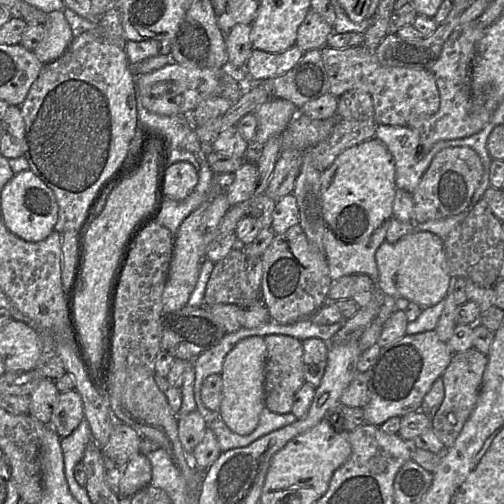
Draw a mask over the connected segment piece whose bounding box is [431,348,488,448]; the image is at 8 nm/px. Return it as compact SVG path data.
M470 348L464 352L455 353L442 375L444 382L444 399L438 411L432 417L431 423L434 433L446 448L454 444L477 404L487 363L487 355L484 355L475 348Z

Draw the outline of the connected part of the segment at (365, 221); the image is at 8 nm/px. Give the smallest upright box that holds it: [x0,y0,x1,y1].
[321,137,397,285]

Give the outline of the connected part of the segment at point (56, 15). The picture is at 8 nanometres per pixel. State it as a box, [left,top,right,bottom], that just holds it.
[33,10,73,64]

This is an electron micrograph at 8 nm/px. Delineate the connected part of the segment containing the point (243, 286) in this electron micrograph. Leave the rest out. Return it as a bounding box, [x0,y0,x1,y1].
[204,249,261,306]

